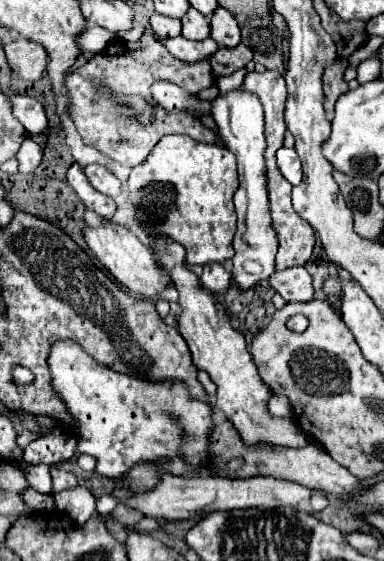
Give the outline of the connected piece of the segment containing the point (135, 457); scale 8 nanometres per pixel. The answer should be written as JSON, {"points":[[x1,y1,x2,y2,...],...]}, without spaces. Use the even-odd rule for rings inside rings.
{"points":[[56,341,52,343,48,355,48,369,52,375,52,389,64,401,66,411,76,421,78,433,78,453,92,455,96,459,96,473,106,479,124,479,130,469,138,463,160,463,164,471,172,475,194,475,206,471,210,467,210,459,214,457,210,451,210,433,214,429,212,409,208,403,198,401,188,395,188,389,182,381,174,381,172,385,166,381,148,381,138,375,118,373,110,367,102,367,88,353,74,343]]}

